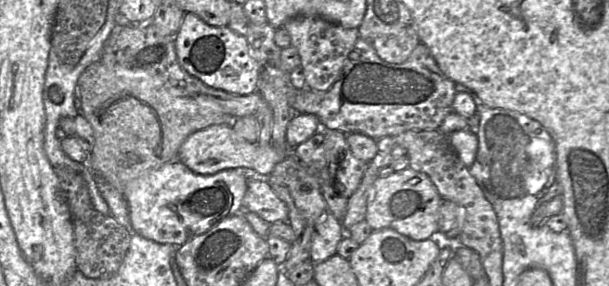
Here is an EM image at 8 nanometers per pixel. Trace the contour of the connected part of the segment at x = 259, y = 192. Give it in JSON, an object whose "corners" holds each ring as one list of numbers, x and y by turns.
{"corners":[[254,178,247,181,243,210,257,214,268,223,287,222,289,210,278,198,269,182]]}

